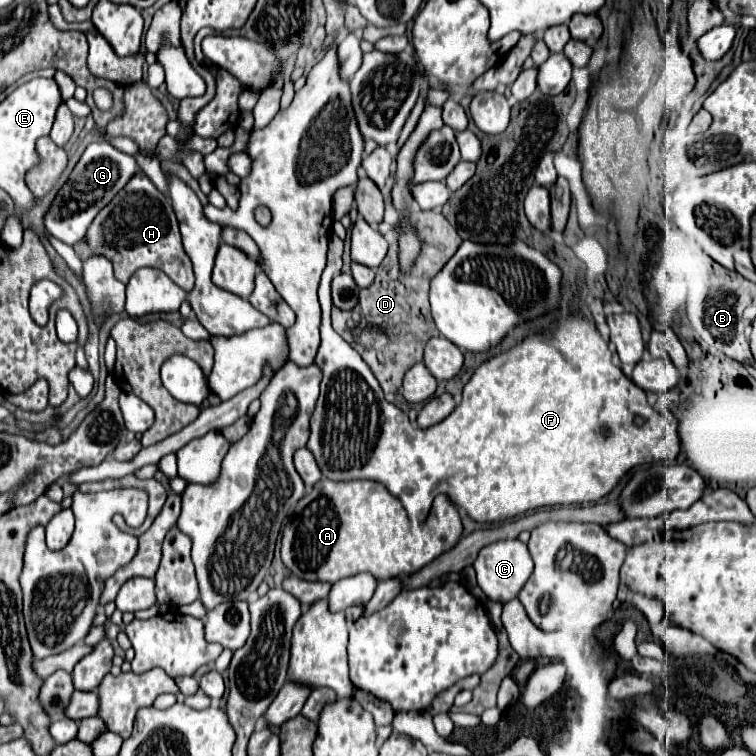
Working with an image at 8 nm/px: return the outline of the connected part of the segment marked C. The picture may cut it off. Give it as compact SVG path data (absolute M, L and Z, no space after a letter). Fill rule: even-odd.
M519 539L513 541L497 541L495 545L487 545L481 549L479 557L473 563L477 571L477 583L483 589L483 593L497 603L507 603L519 595L519 591L525 587L533 573L533 559L527 551L527 545Z

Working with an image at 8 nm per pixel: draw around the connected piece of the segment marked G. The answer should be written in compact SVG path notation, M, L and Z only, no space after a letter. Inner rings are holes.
M107 141L91 143L81 155L79 163L75 165L67 185L63 185L63 189L57 193L51 211L45 215L47 231L59 241L67 245L75 245L85 237L91 219L95 219L95 215L125 187L125 183L137 171L139 171L139 165L135 157L115 149Z

